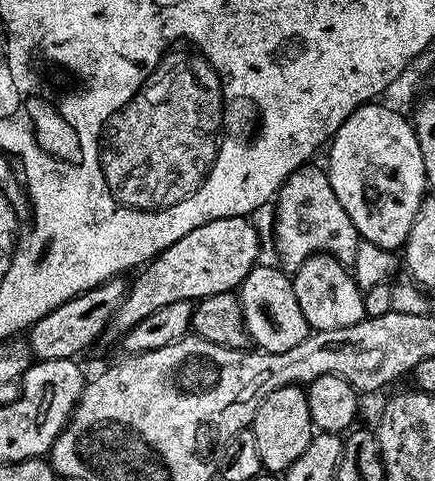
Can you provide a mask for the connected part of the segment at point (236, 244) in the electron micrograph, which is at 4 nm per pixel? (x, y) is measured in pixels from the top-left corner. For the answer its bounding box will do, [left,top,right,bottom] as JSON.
[111,217,261,335]

